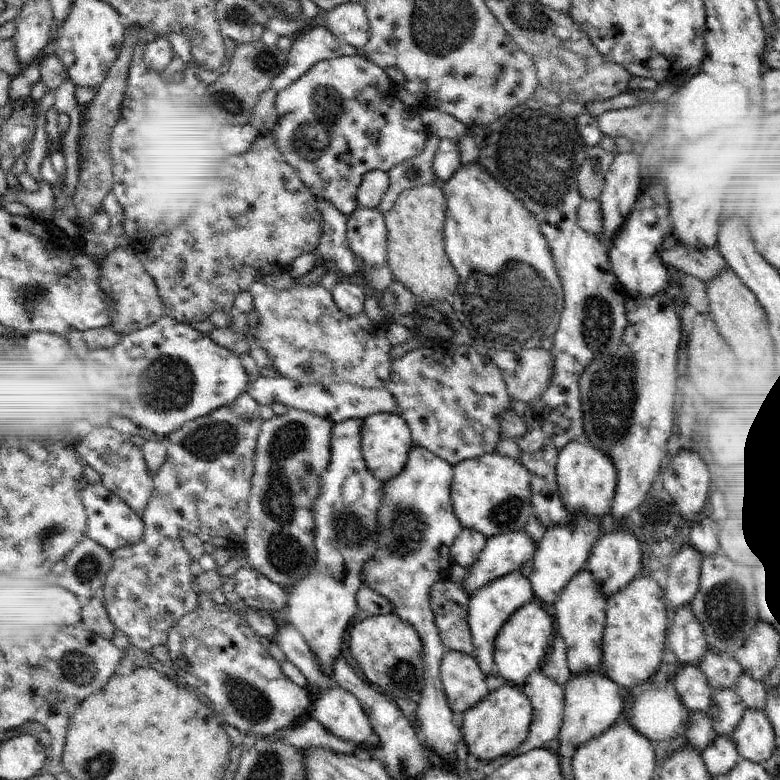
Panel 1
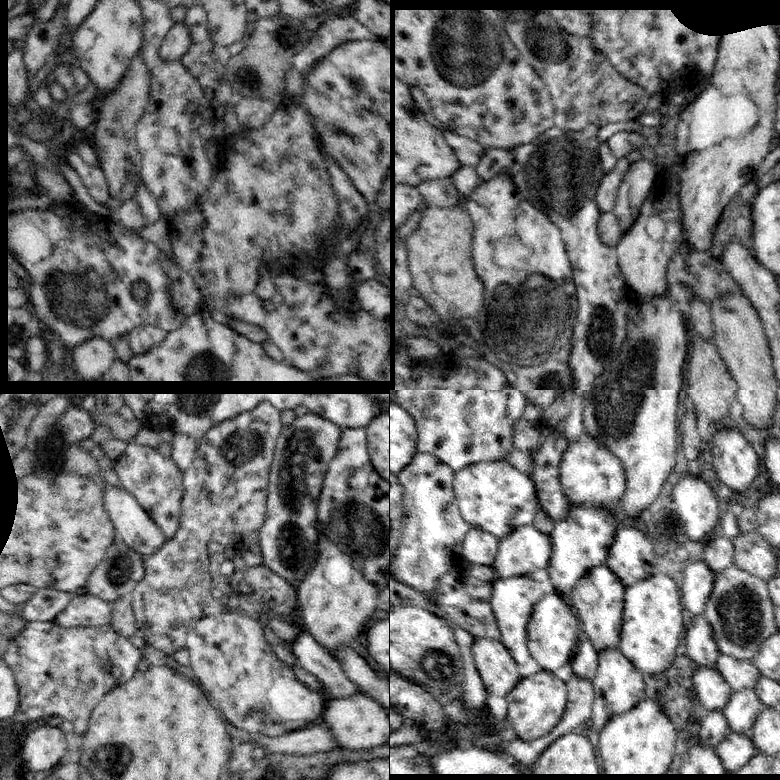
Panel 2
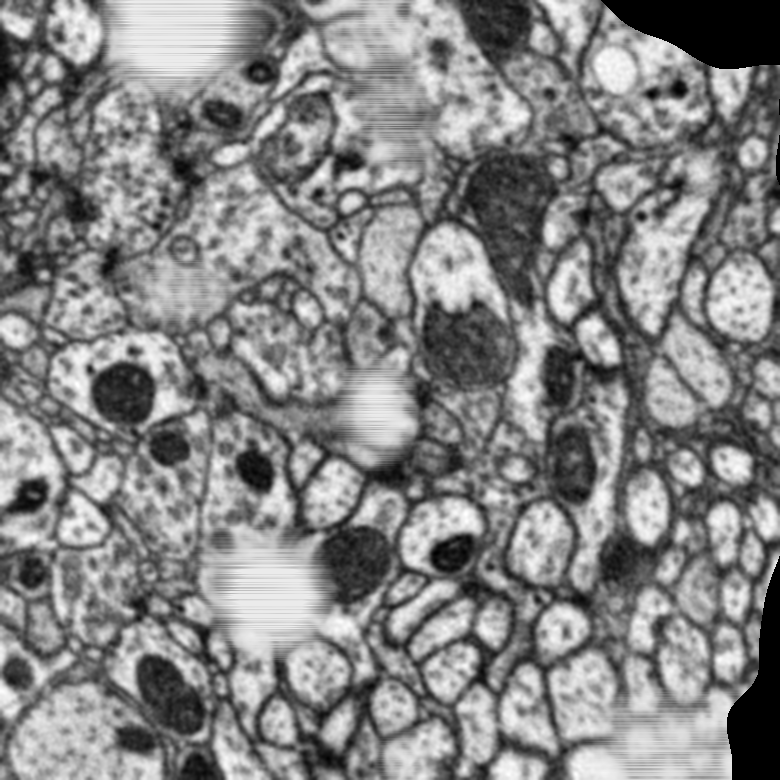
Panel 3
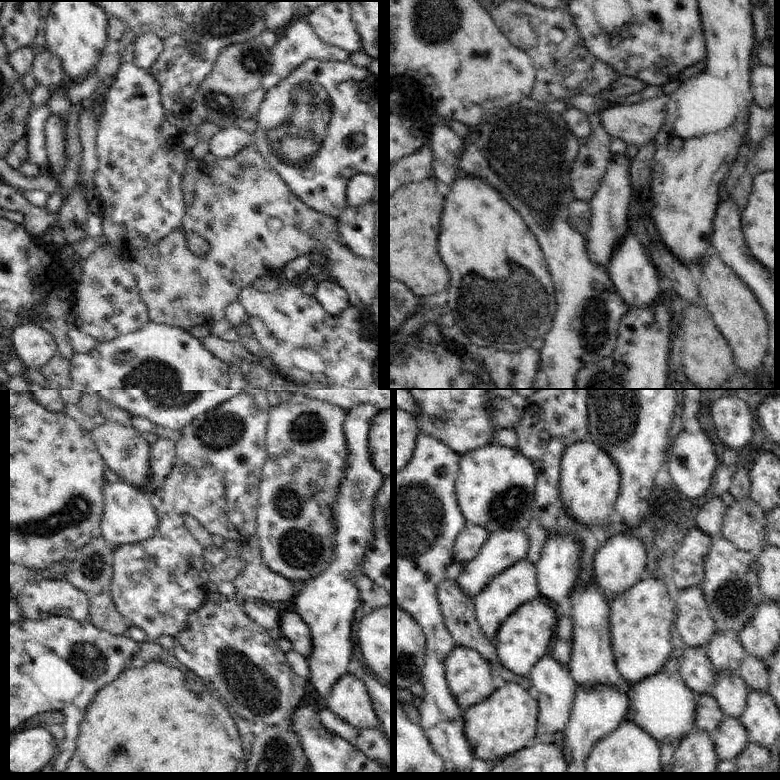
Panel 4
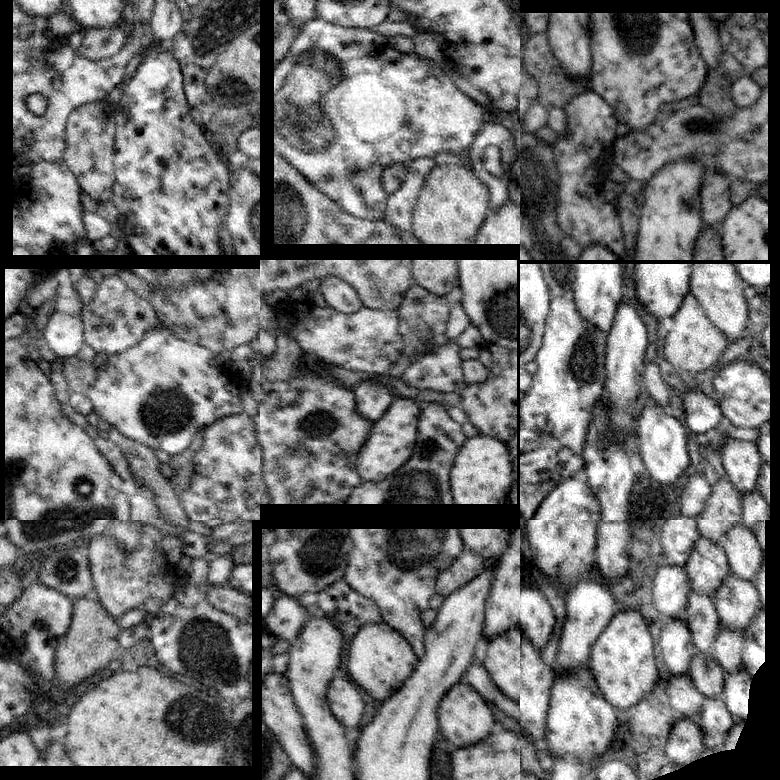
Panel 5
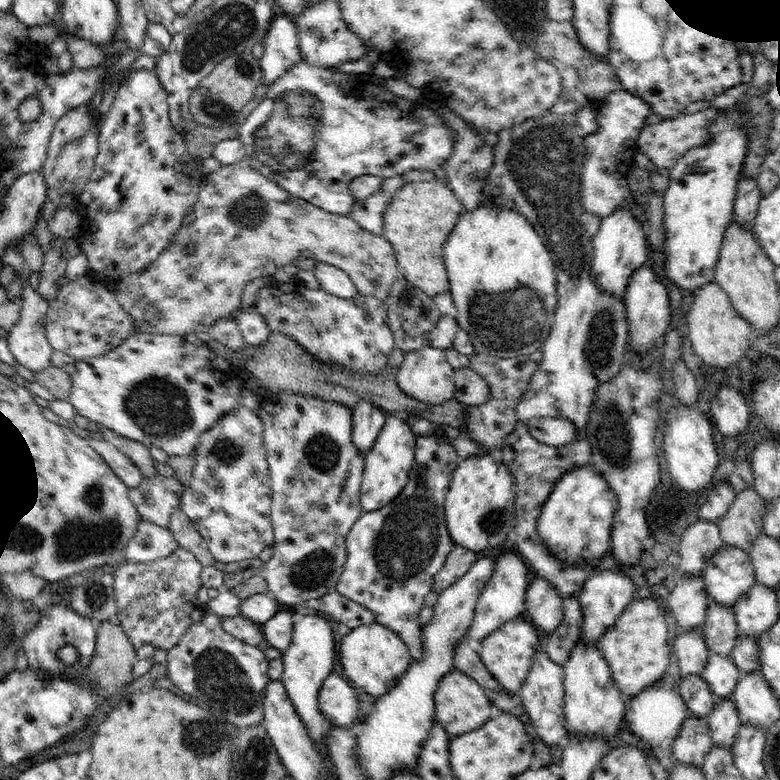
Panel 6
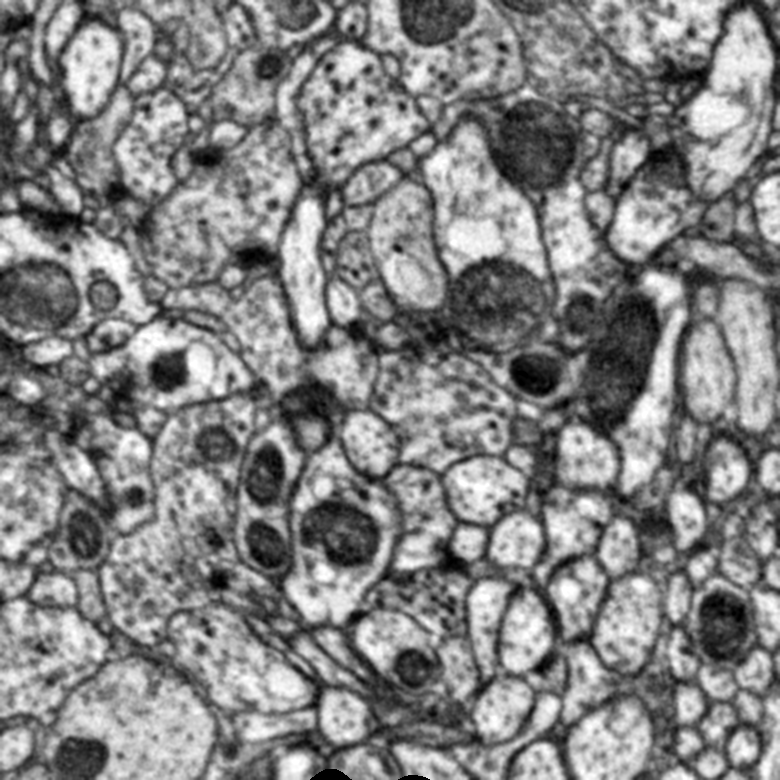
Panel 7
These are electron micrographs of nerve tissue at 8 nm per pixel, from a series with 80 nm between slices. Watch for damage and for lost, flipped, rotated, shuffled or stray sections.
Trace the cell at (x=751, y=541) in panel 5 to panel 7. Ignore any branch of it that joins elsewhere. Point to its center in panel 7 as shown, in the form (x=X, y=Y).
(x=773, y=623)

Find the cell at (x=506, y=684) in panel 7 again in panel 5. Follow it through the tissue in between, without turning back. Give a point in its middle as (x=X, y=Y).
(x=503, y=765)

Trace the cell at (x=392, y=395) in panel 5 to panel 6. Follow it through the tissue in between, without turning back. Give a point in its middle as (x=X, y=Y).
(x=368, y=422)

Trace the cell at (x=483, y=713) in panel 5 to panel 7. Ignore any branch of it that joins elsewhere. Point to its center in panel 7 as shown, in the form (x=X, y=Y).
(x=459, y=668)

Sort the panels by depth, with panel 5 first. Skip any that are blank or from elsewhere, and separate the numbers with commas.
5, 6, 3, 4, 1, 2, 7

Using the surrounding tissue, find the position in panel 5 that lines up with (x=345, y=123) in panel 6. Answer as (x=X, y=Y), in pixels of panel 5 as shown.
(x=370, y=90)

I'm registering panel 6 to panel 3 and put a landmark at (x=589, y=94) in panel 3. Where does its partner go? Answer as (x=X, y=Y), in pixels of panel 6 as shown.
(x=615, y=54)

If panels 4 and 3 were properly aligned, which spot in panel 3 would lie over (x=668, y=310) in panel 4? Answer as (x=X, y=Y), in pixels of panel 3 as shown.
(x=632, y=364)

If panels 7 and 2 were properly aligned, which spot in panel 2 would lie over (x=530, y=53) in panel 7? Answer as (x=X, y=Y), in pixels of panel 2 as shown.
(x=554, y=96)

